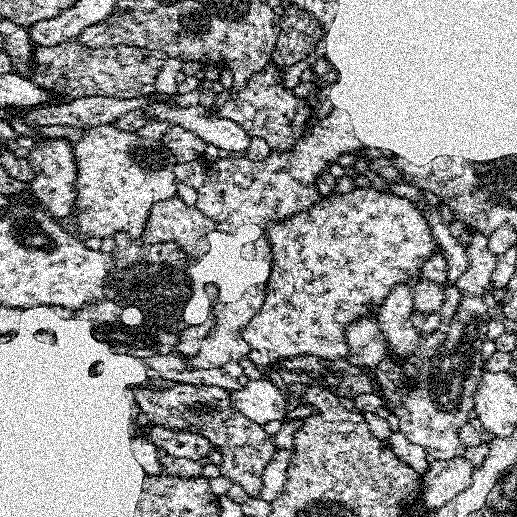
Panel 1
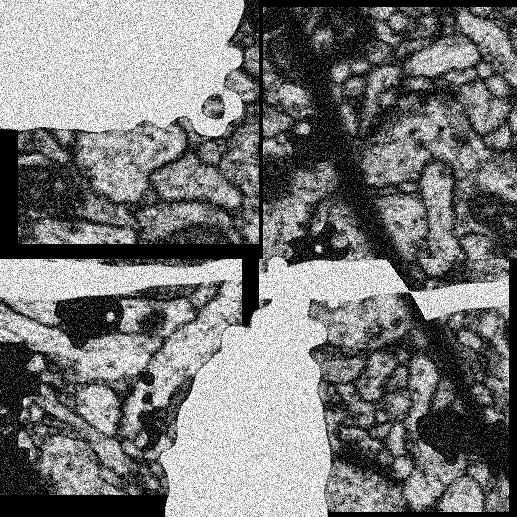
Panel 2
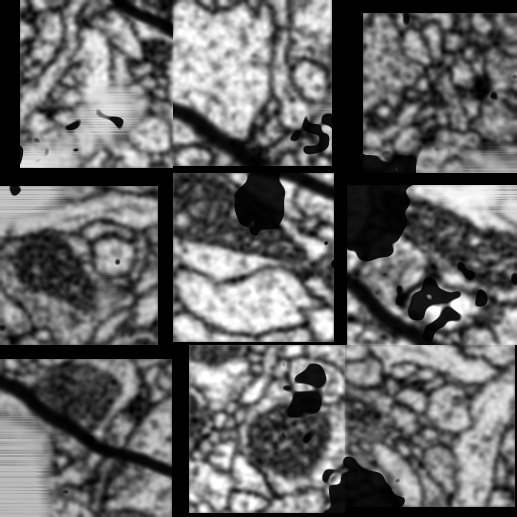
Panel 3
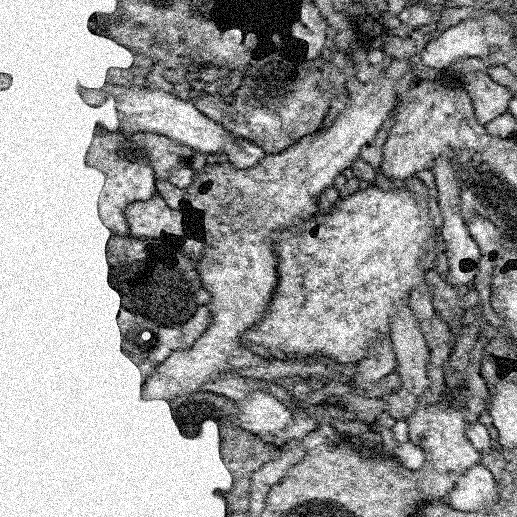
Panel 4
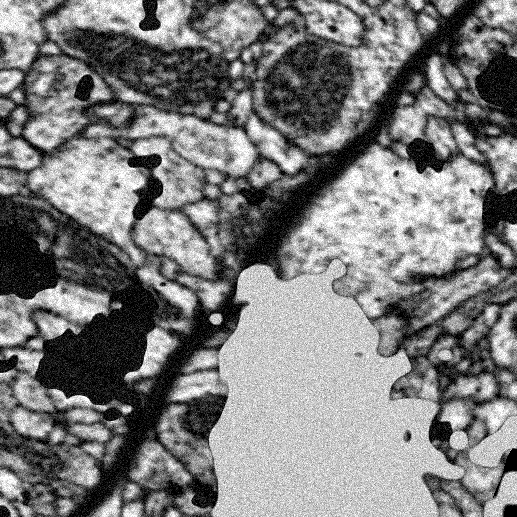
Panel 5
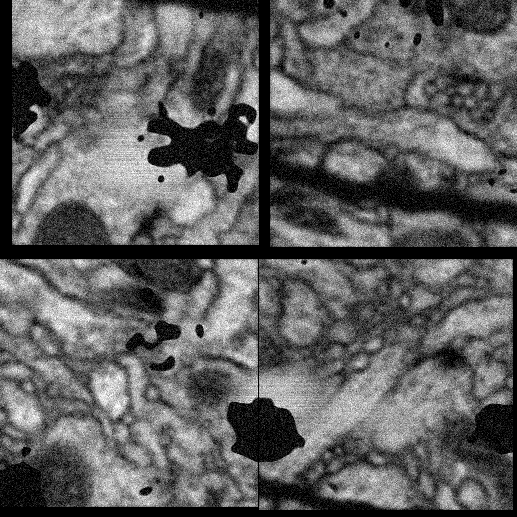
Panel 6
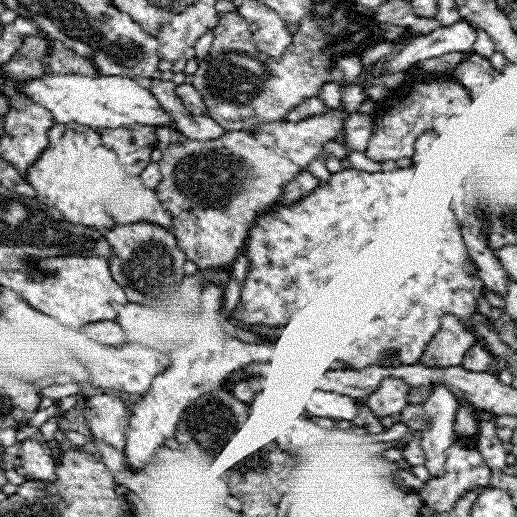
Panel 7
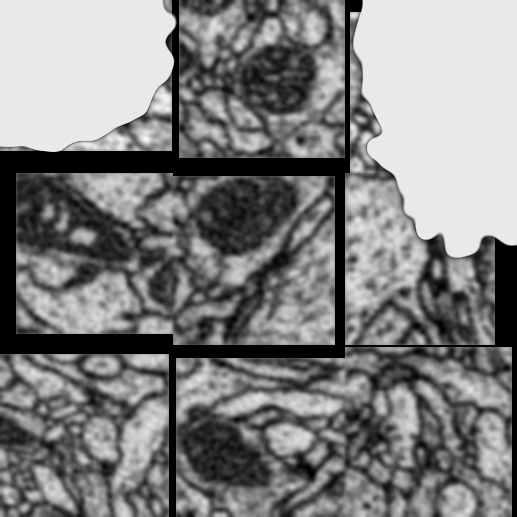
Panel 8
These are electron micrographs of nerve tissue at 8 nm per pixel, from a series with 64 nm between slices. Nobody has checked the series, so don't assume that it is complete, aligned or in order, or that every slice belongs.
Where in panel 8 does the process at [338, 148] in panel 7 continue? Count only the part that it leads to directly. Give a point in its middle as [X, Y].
[356, 166]

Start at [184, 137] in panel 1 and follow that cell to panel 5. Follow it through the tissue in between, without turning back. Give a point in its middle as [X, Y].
[174, 181]

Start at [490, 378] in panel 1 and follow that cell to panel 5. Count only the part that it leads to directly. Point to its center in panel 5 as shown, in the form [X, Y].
[480, 474]

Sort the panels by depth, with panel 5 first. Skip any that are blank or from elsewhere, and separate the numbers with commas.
5, 3, 8, 7, 2, 4, 6, 1

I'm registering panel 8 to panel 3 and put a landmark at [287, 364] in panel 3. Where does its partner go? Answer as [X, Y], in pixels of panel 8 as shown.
[277, 7]

